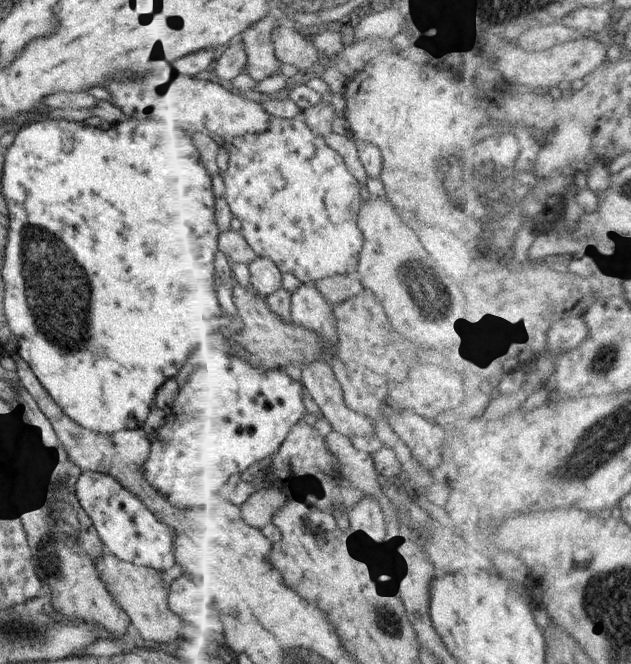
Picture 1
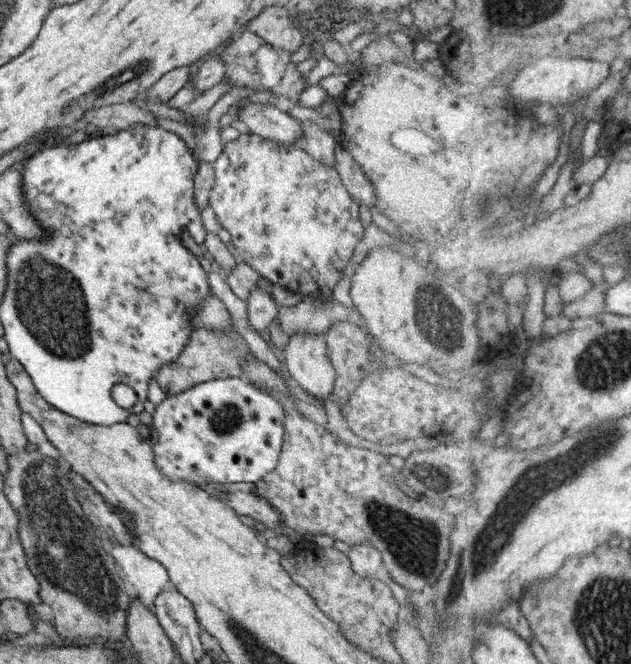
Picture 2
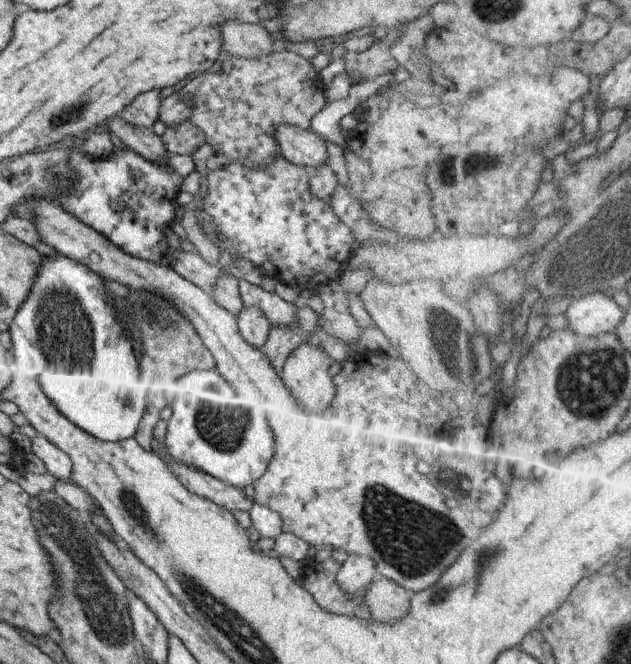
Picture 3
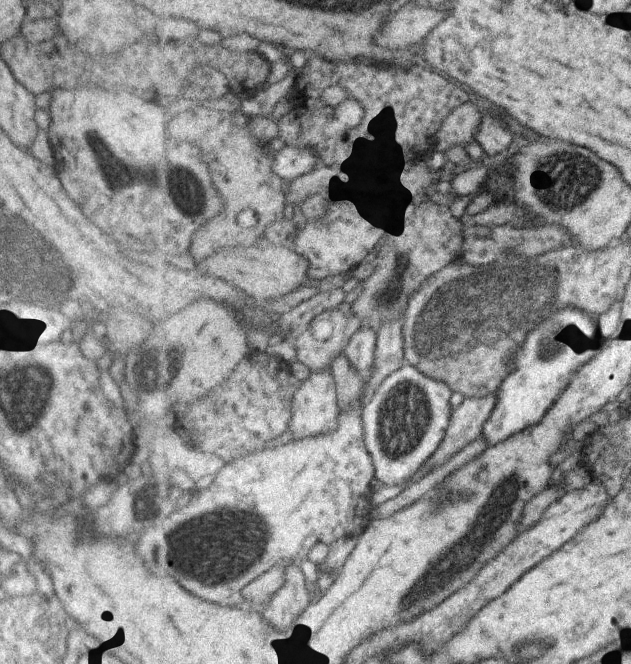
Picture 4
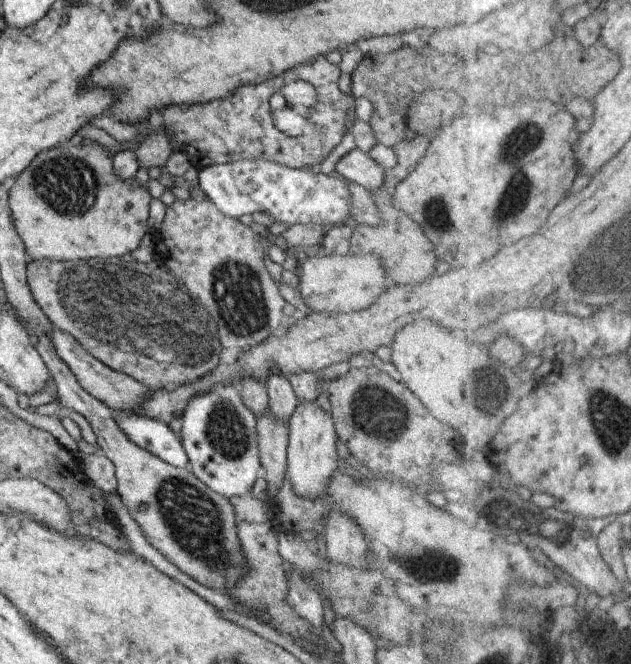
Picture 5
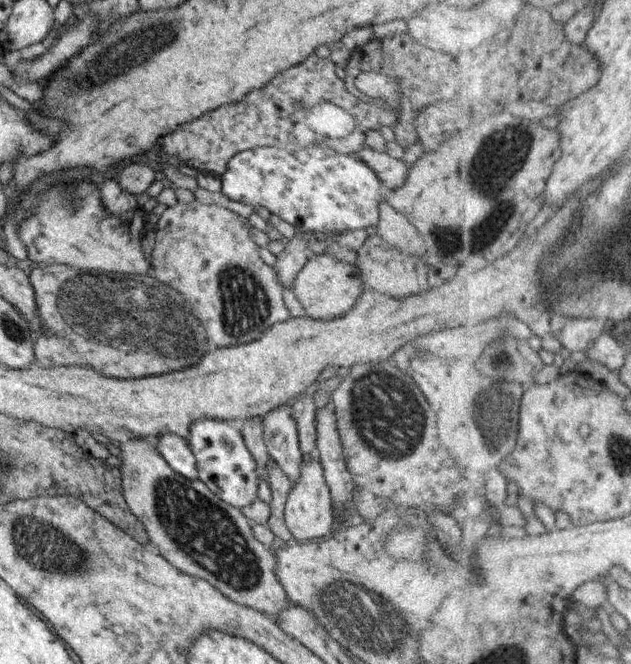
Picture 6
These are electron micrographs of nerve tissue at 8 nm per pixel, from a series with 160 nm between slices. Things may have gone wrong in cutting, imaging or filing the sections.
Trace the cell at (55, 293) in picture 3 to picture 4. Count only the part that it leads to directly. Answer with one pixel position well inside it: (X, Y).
(551, 354)

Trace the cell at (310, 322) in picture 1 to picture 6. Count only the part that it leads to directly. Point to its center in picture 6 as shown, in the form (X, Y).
(308, 513)

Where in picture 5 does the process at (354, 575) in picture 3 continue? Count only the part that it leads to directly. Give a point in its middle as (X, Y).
(358, 648)

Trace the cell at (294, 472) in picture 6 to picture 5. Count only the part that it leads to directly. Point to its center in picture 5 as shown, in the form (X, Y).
(281, 403)

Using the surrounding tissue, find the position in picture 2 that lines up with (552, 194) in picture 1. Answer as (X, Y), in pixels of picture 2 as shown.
(560, 195)

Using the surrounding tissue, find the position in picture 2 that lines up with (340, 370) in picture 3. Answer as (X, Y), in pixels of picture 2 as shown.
(338, 380)

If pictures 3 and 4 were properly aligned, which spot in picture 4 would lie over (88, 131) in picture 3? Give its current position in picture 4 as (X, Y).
(540, 128)

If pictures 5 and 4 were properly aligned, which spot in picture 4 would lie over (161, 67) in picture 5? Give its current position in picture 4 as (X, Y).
(469, 67)

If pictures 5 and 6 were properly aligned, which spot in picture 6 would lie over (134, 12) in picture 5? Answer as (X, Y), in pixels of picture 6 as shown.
(136, 17)

